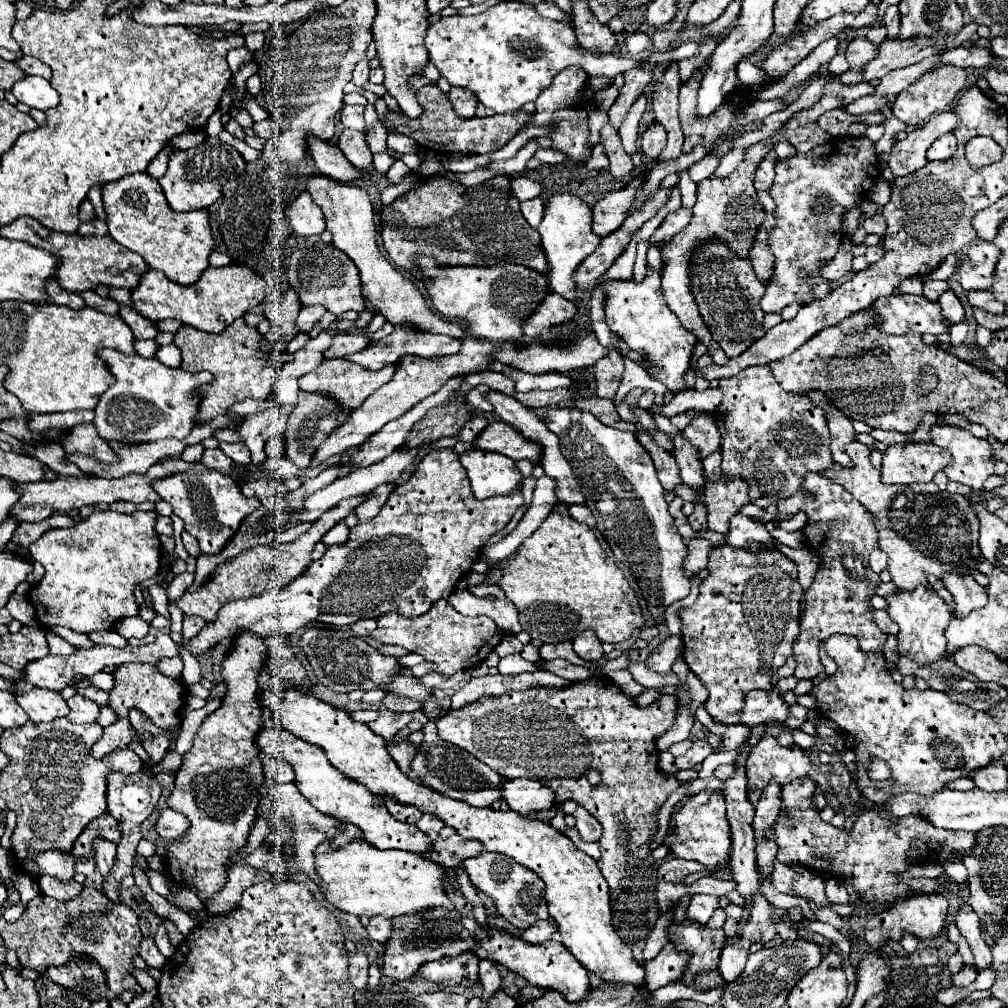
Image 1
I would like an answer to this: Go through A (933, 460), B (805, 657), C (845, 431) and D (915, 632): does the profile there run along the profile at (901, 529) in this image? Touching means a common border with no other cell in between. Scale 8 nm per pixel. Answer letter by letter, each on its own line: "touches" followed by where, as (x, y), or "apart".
A: touches (902, 484)
B: touches (858, 501)
C: touches (849, 456)
D: touches (916, 587)

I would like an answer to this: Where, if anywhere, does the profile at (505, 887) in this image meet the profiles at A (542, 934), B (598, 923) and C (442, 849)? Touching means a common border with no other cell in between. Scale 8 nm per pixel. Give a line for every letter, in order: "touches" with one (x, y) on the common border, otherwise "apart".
A: touches (536, 922)
B: touches (530, 869)
C: touches (472, 855)

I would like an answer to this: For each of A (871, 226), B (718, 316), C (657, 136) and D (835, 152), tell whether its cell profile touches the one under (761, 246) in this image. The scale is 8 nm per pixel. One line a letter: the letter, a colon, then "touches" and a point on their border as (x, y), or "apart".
A: apart
B: touches (755, 273)
C: apart
D: touches (771, 249)

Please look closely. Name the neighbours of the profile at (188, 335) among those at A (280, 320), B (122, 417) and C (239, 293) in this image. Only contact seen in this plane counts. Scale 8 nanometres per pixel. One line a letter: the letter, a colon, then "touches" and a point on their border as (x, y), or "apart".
A: touches (267, 351)
B: touches (201, 387)
C: touches (211, 331)

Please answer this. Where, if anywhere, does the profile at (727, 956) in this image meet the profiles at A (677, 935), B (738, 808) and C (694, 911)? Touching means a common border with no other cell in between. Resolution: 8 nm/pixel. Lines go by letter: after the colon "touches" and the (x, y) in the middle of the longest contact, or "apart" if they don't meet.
A: touches (719, 957)
B: touches (733, 944)
C: apart

